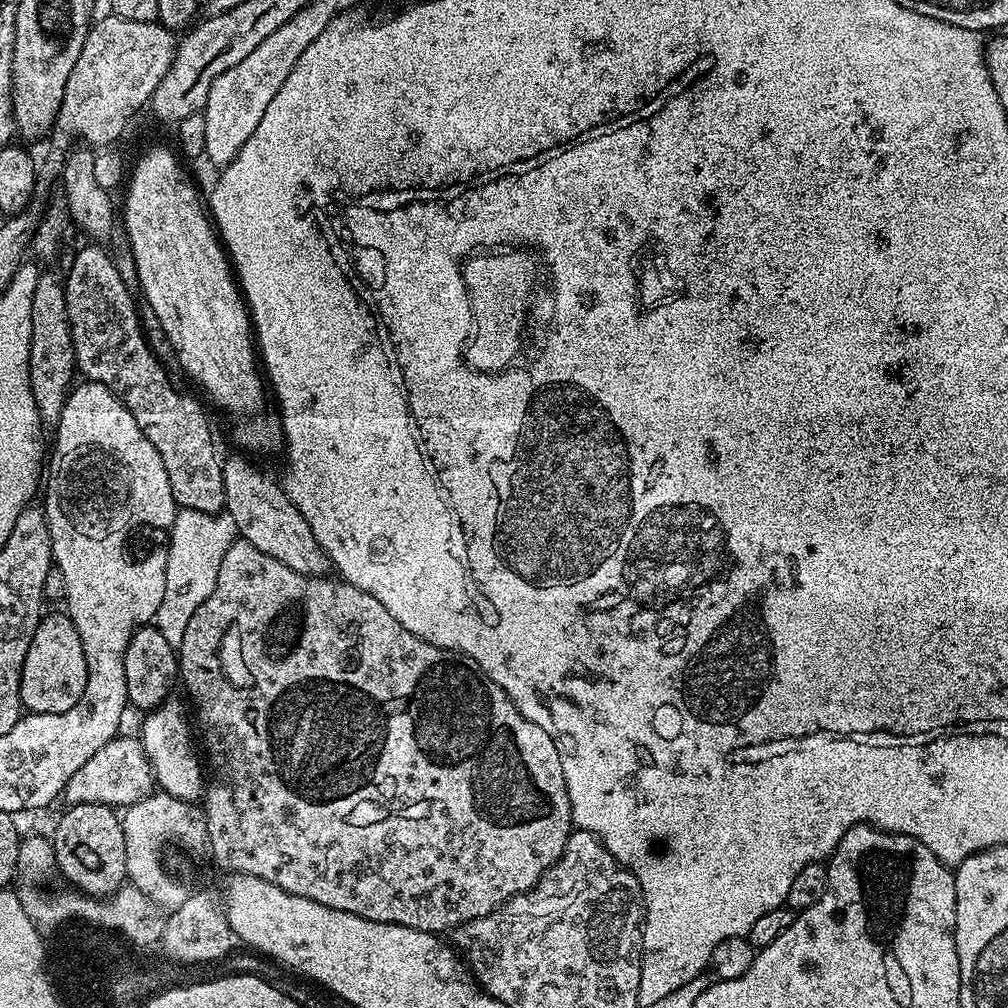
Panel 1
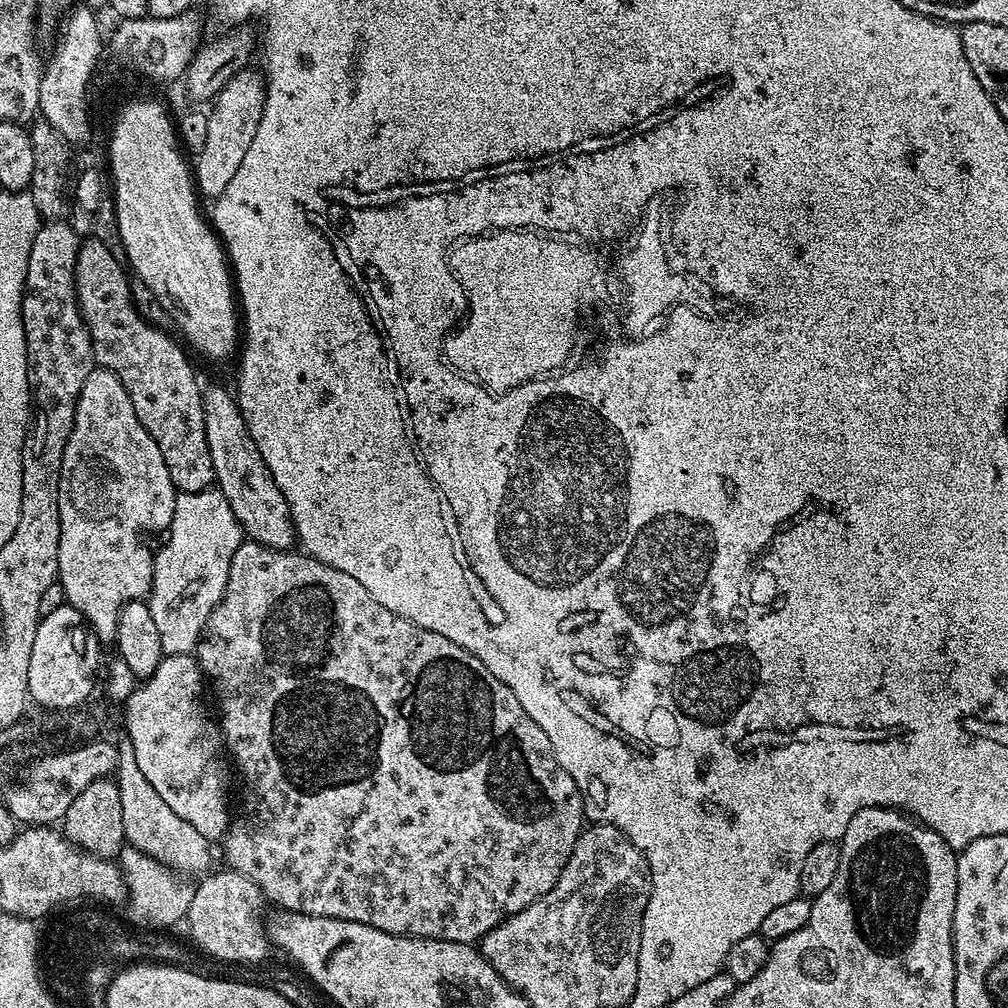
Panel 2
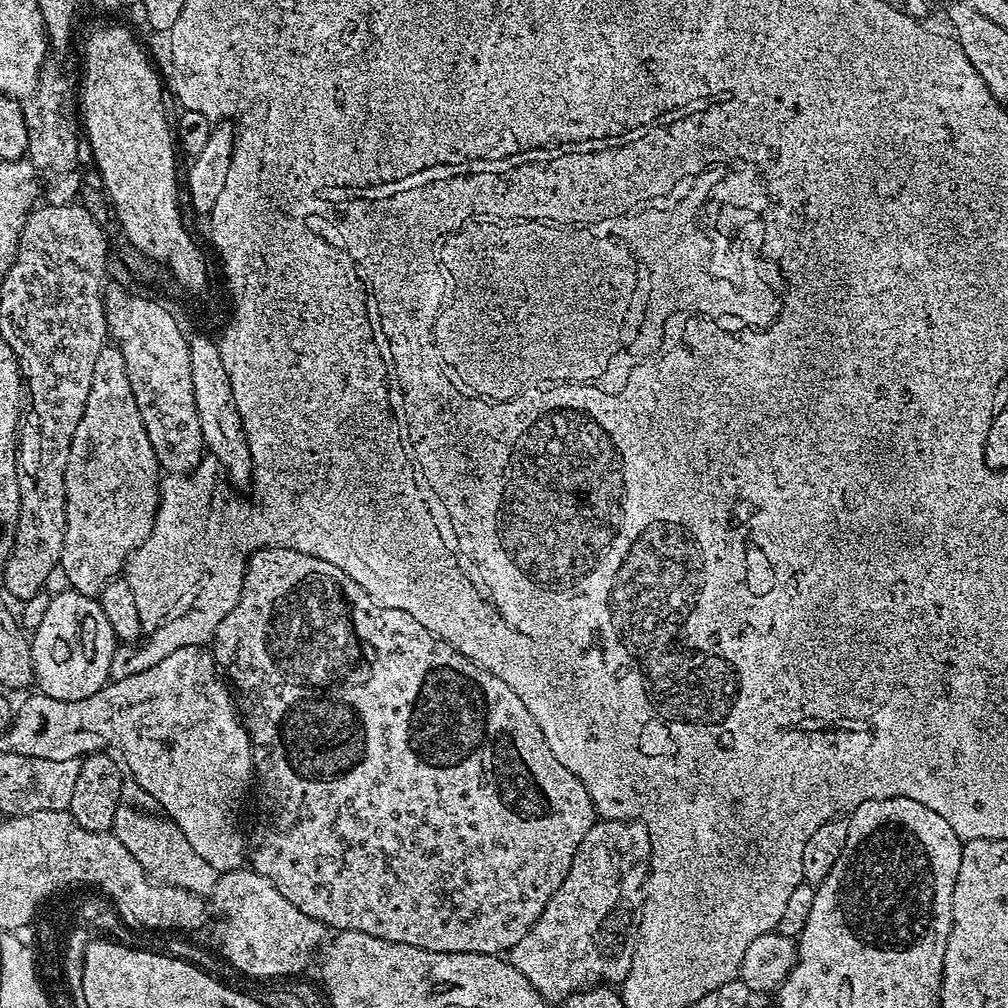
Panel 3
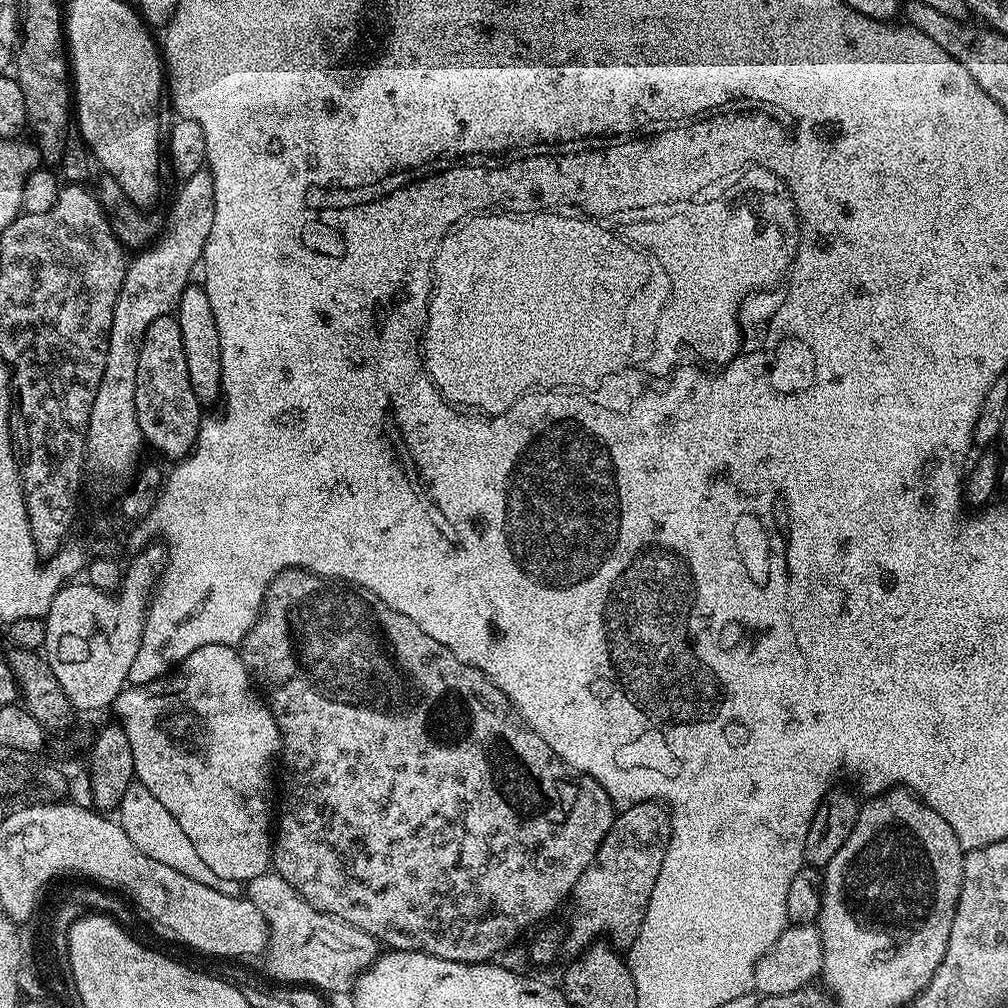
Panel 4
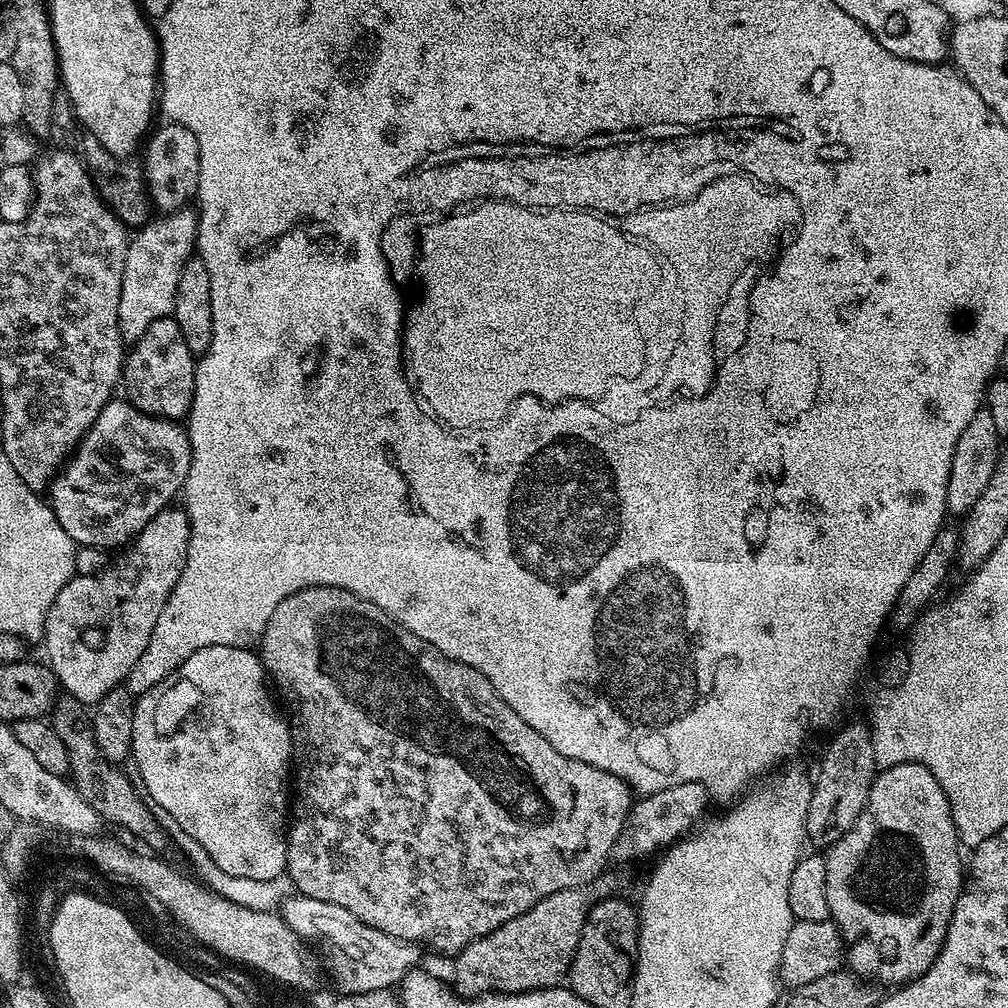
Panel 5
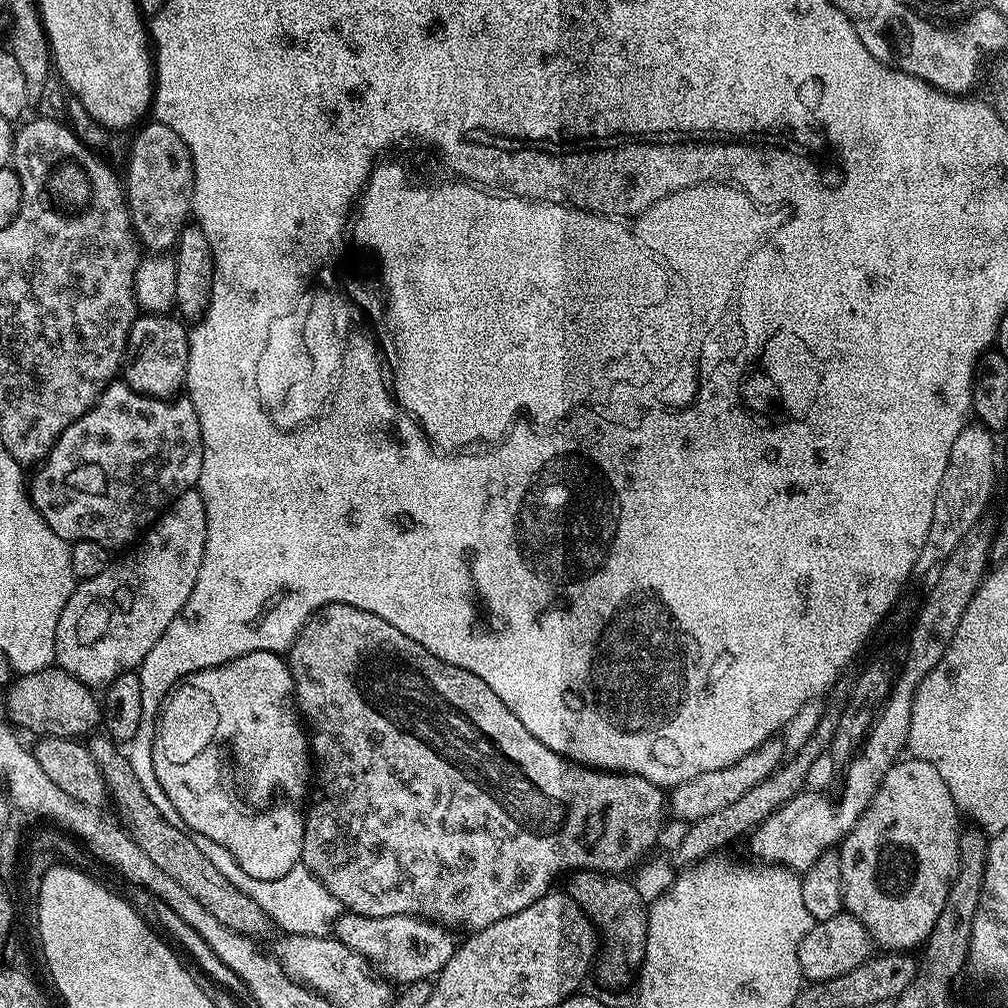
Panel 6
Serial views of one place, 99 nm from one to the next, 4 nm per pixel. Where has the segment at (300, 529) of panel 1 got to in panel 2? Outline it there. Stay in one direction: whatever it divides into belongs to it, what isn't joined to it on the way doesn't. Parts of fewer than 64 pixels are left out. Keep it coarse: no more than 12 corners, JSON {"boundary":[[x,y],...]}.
{"boundary":[[201,391],[214,484],[243,535],[297,538],[235,395]]}

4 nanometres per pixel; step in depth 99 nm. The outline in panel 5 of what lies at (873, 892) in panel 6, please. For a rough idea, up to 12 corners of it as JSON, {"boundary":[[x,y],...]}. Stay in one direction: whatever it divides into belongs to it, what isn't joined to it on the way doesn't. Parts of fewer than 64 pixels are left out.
{"boundary":[[877,771],[826,852],[851,971],[930,970],[966,883],[948,799]]}

